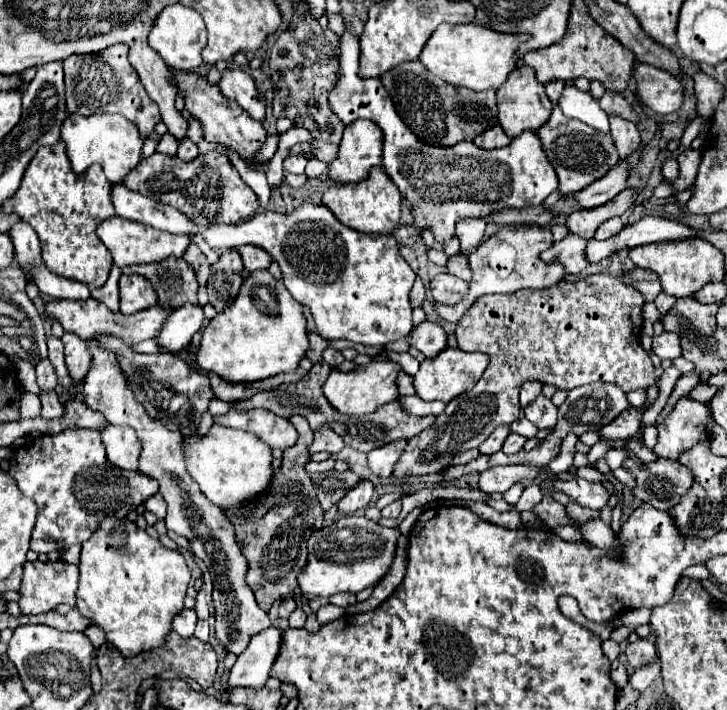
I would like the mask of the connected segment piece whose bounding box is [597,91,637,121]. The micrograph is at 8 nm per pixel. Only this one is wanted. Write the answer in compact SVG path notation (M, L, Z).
M605 93L600 100L597 100L601 108L605 109L607 113L617 113L621 115L623 119L629 119L629 121L637 121L635 113L631 111L631 105L625 101L625 97L621 93Z

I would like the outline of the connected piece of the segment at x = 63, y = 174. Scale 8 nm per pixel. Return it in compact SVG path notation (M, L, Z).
M59 139L53 147L37 151L37 157L33 157L25 169L17 193L3 203L3 209L17 213L37 231L43 261L49 271L97 289L107 281L113 267L109 251L105 245L101 245L101 239L95 233L101 221L115 215L111 189L113 185L105 179L99 164L93 164L81 175L73 173L67 159L65 141Z

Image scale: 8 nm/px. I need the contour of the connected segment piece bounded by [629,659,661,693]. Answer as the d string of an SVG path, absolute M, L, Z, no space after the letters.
M659 659L653 663L653 665L649 665L649 667L641 667L641 669L635 669L633 671L633 675L629 677L629 685L635 689L635 691L645 691L651 683L653 683L653 679L659 675L659 671L661 671L661 665L659 665Z

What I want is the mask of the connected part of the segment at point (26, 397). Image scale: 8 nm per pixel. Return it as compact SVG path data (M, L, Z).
M23 393L21 397L21 405L19 405L19 413L21 413L21 419L33 419L37 417L41 411L41 401L35 393Z

